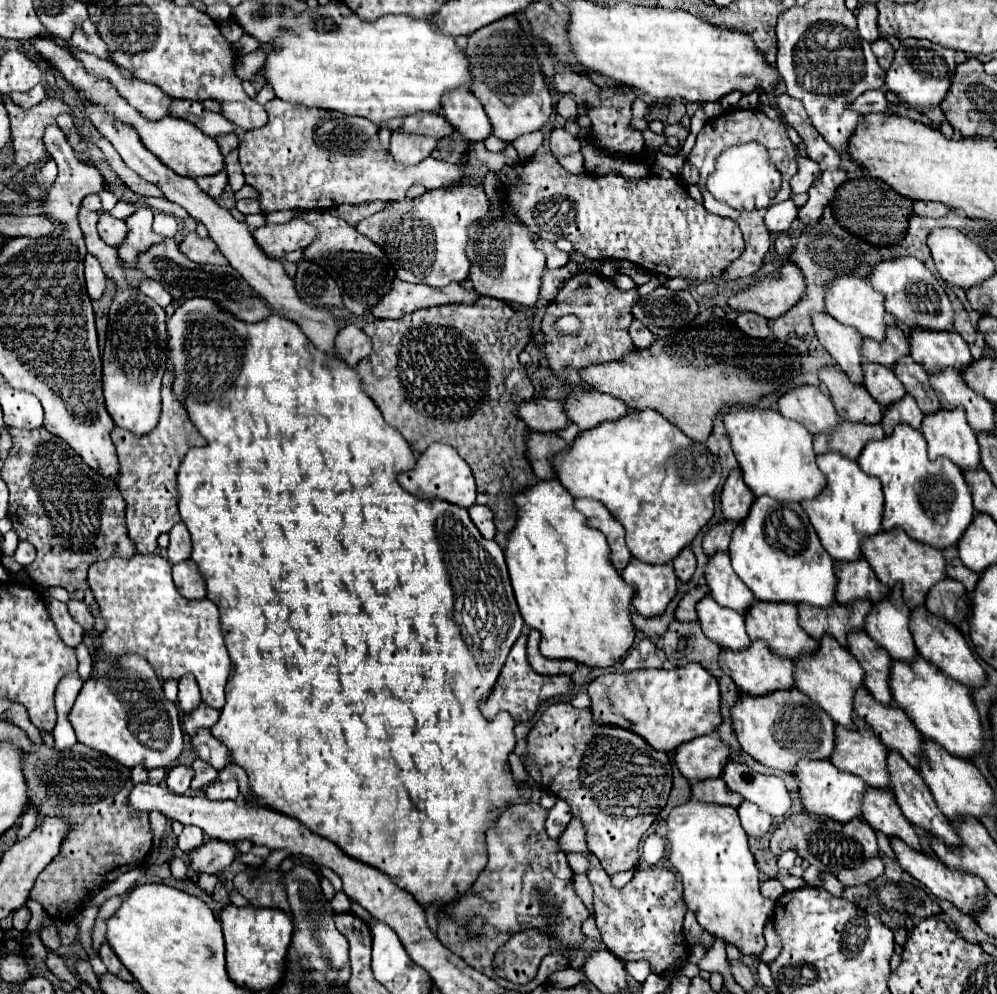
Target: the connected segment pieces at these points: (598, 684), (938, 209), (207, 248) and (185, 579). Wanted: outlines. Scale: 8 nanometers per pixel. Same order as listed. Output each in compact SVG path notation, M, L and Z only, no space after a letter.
M698 663L676 669L636 669L628 673L606 673L596 677L588 693L592 697L592 713L600 723L624 725L642 735L654 749L672 751L678 745L716 731L720 717L720 685L710 671Z
M914 201L914 213L920 217L944 217L948 215L950 207L942 203L926 203L926 201Z
M196 231L188 233L182 241L182 253L194 263L212 263L212 265L228 265L228 259L218 251L216 243L210 237L200 237Z
M192 559L172 565L172 577L174 577L174 585L182 597L186 597L190 601L200 601L206 597L204 581L200 579L200 573Z

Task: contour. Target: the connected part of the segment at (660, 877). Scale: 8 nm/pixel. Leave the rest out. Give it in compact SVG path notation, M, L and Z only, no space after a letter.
M572 819L566 831L556 841L566 855L584 853L590 861L588 879L594 889L594 915L604 945L624 963L638 959L650 961L654 973L674 971L676 967L680 967L682 959L686 959L690 953L690 945L682 937L682 919L686 907L680 905L682 899L680 879L668 869L648 867L648 869L640 869L626 887L616 889L612 887L610 877L602 869L596 855L588 851L584 843L584 829L578 819Z

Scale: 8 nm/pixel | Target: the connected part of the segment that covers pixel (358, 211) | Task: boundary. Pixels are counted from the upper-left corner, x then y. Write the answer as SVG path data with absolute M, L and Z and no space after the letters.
M372 201L372 203L362 203L362 205L338 205L334 209L335 213L342 217L349 225L356 227L356 223L380 209L384 209L386 203Z

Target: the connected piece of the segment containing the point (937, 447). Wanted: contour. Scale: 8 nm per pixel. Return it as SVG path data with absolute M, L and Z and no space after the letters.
M960 407L952 411L940 409L936 415L926 415L922 423L922 435L928 441L930 459L946 457L962 471L980 467L978 441Z

